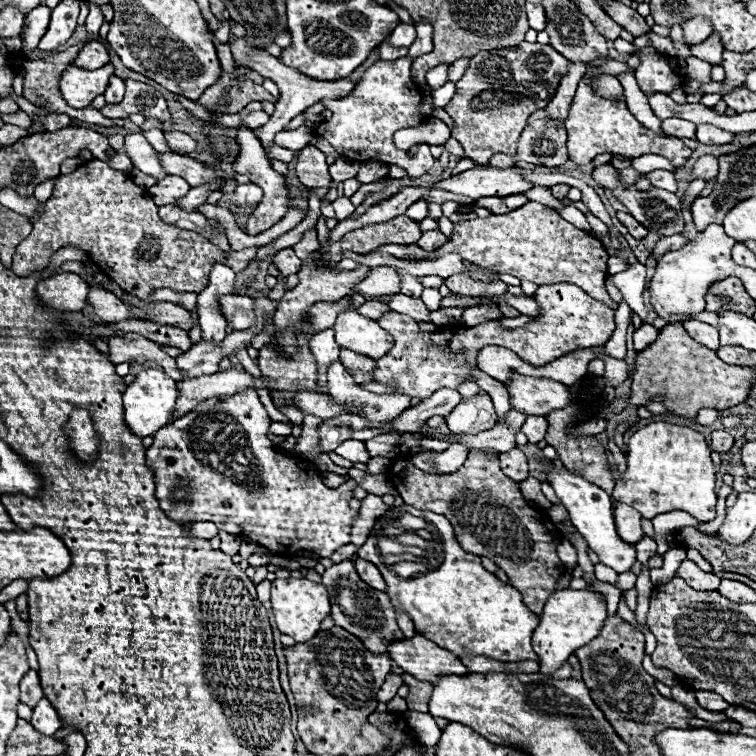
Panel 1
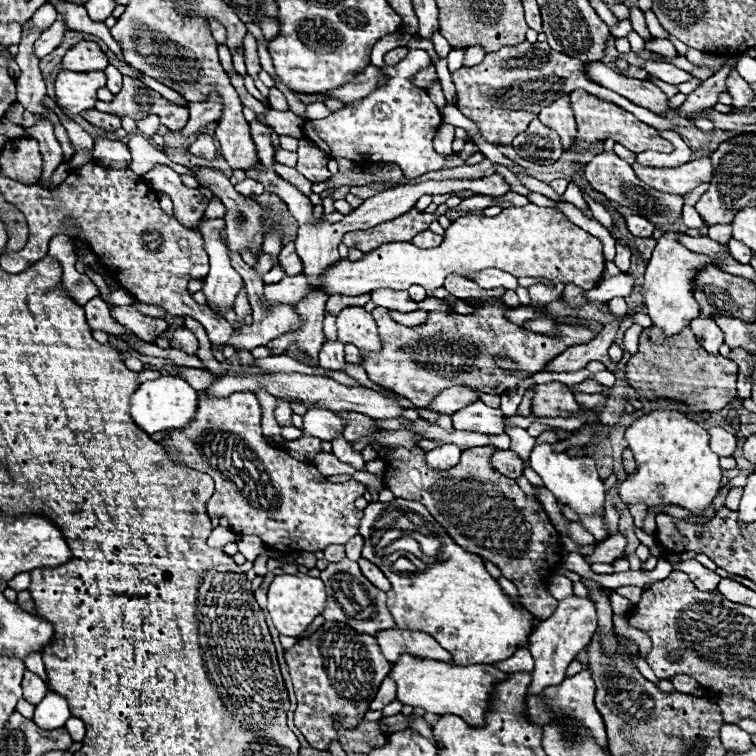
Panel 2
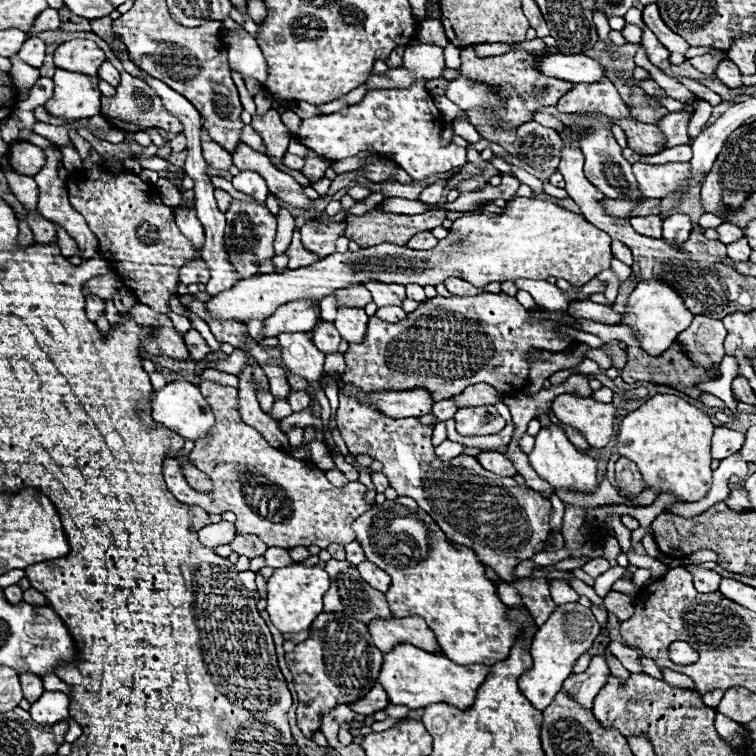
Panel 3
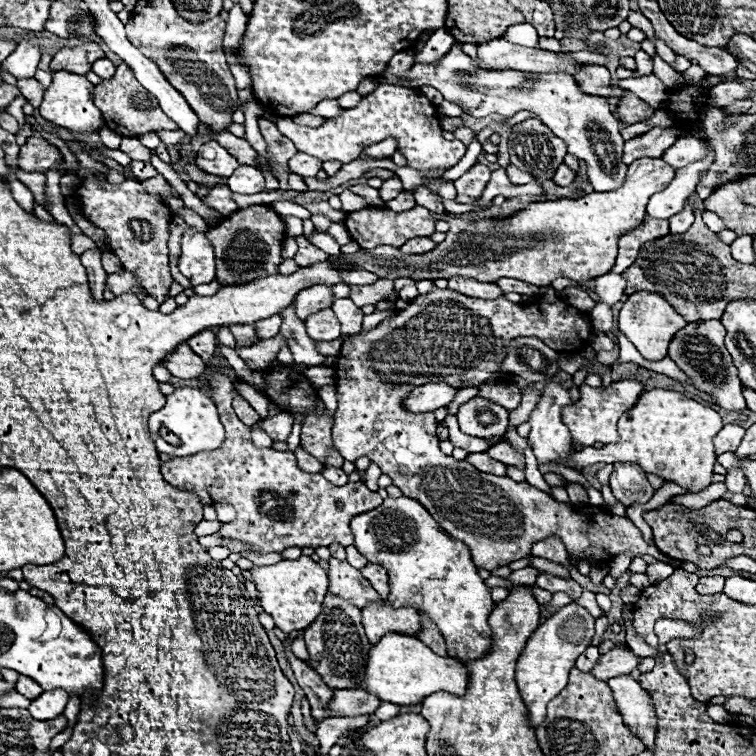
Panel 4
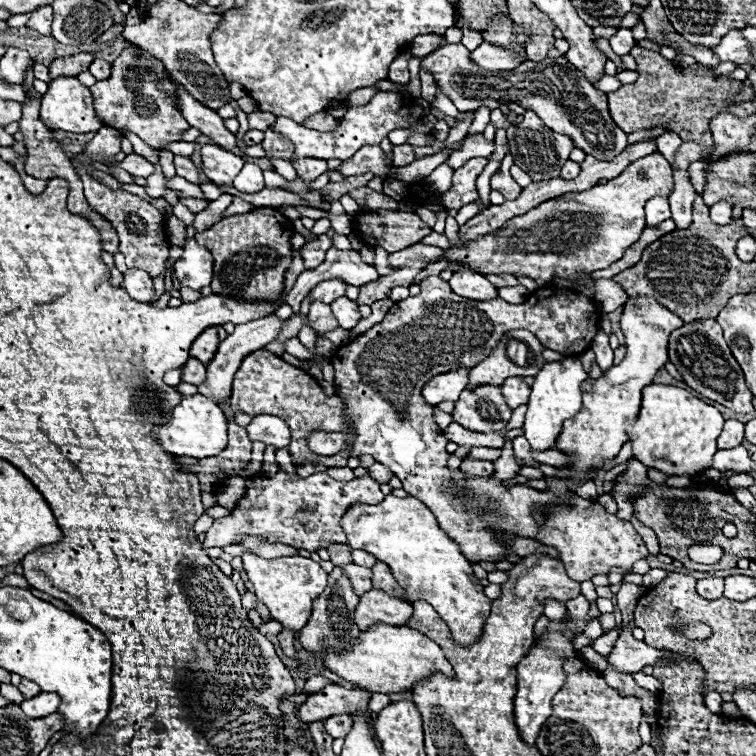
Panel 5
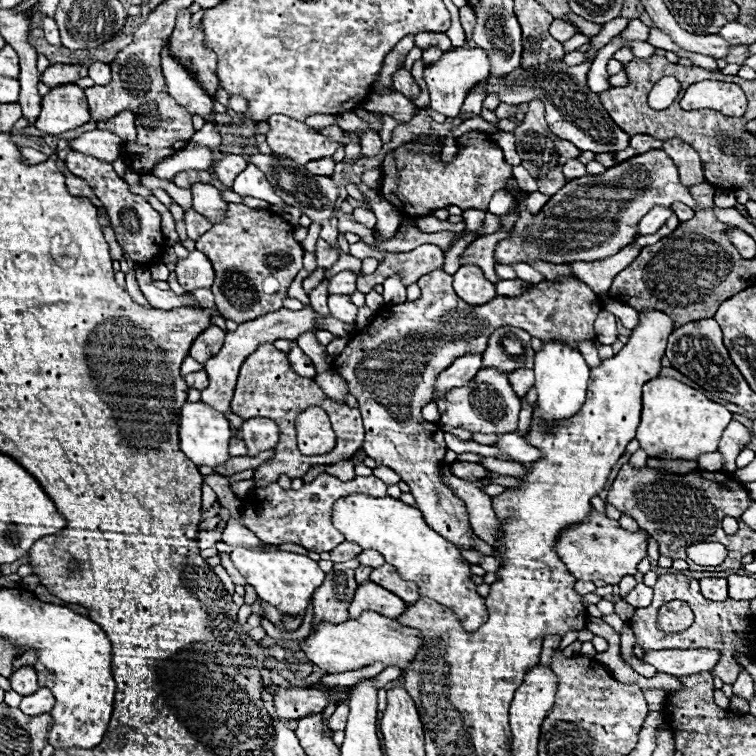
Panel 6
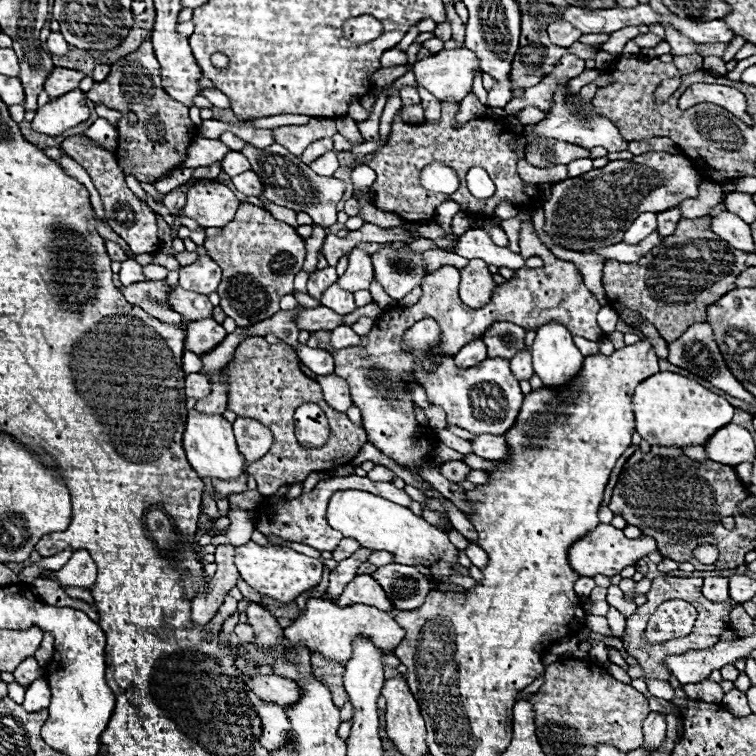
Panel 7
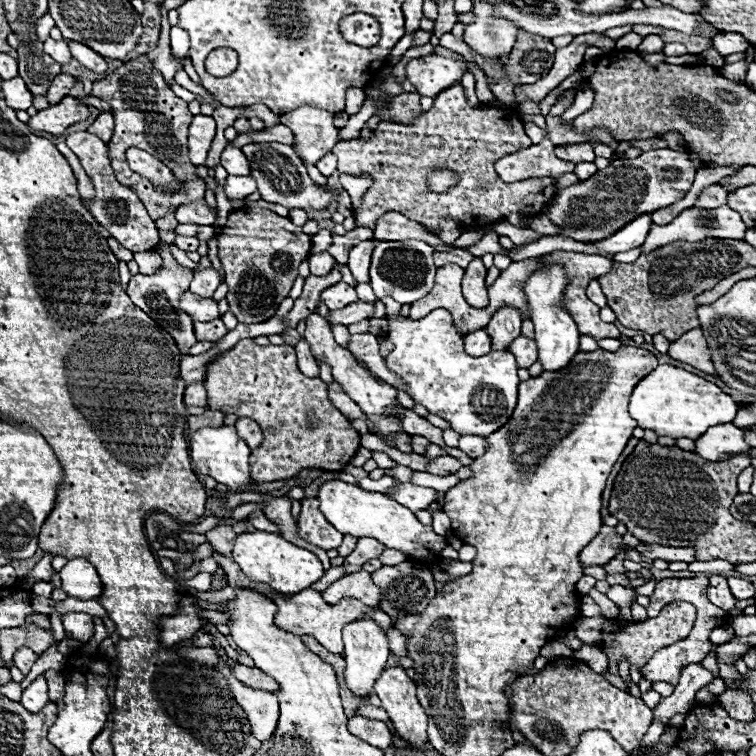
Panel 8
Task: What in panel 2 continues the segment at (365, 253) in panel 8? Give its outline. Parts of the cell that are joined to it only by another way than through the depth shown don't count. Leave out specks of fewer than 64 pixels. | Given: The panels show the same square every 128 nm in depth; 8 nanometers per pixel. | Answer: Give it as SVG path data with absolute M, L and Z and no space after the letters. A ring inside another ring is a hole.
M230 252L230 262L240 272L240 276L244 278L244 284L246 284L246 290L248 290L248 300L250 300L250 306L252 306L252 318L254 318L254 322L250 326L244 326L244 328L232 332L232 336L230 336L230 340L228 340L226 346L234 346L236 352L238 350L252 350L256 346L264 346L268 340L278 338L280 334L286 334L290 330L296 330L302 324L300 316L294 312L292 306L288 306L288 304L266 304L262 300L262 288L264 288L264 284L260 280L260 276L248 264L242 262L240 254Z

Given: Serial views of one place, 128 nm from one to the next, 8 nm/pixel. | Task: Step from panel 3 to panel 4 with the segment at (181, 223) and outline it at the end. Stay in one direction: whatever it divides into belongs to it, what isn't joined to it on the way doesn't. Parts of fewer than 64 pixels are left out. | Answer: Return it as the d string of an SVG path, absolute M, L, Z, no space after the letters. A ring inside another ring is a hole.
M190 226L186 228L182 236L182 256L178 260L178 268L192 286L208 284L216 278L214 250L204 232L198 232Z

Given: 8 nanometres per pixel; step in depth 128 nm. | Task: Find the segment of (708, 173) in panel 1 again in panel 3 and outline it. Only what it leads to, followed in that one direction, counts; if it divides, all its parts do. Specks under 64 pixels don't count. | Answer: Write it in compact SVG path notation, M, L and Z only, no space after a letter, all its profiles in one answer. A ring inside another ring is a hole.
M672 162L672 164L632 164L634 176L640 184L640 190L646 198L662 198L670 196L670 192L682 188L690 178L688 162Z

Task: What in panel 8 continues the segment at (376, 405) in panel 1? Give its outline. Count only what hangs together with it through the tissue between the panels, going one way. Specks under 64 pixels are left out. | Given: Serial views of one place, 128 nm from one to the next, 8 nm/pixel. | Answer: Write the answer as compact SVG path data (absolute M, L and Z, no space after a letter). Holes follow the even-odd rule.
M328 252L310 256L310 272L316 276L326 276L326 272L330 272L330 268L334 268L334 264L336 264L336 260Z

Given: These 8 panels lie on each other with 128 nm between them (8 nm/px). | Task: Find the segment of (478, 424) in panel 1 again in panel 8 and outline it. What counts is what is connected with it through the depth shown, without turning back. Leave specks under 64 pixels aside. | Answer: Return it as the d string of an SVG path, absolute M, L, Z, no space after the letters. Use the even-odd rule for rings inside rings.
M436 308L420 320L410 320L410 318L398 316L398 318L390 320L388 336L394 342L394 350L386 358L388 368L404 378L404 382L408 384L410 396L414 398L416 404L422 404L428 408L428 412L442 416L446 422L450 422L450 426L460 436L464 436L464 434L490 436L492 432L502 428L502 424L506 424L506 420L510 420L510 416L516 408L518 384L520 384L518 374L516 374L518 368L516 368L516 360L514 360L512 352L492 350L490 354L480 356L480 358L468 356L464 352L464 338L462 338L462 334L456 332L450 312L446 312L444 308Z

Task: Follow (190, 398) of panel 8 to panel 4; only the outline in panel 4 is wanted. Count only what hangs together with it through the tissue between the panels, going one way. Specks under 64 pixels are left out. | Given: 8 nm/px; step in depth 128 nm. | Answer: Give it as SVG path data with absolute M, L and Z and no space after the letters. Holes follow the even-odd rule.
M182 342L170 356L166 356L166 360L162 360L162 366L166 366L170 374L182 380L198 378L206 370L202 358L198 358L186 342Z

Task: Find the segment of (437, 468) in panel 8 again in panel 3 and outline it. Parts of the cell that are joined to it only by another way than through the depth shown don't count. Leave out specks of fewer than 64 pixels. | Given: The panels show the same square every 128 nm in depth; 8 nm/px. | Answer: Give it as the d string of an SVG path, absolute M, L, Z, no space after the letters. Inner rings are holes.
M482 452L476 458L486 470L490 470L490 472L494 472L498 476L510 476L512 478L512 476L518 474L514 464L510 464L510 460L500 452Z

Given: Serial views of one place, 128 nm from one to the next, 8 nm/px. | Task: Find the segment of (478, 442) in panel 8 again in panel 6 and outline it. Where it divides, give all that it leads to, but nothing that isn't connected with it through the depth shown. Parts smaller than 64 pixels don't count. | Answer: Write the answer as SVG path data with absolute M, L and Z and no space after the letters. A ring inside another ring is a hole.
M516 432L512 434L502 434L500 440L494 444L496 448L500 448L502 452L510 454L514 460L524 462L538 462L542 458L542 452L538 452L536 448L532 448L530 444L526 444L524 438L520 438Z

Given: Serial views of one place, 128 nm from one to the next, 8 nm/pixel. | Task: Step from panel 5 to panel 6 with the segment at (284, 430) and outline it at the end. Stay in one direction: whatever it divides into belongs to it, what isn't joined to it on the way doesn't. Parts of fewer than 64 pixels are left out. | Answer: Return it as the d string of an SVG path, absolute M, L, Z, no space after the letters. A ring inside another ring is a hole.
M250 418L238 430L248 446L248 456L256 456L264 450L276 448L280 440L280 428L270 418Z

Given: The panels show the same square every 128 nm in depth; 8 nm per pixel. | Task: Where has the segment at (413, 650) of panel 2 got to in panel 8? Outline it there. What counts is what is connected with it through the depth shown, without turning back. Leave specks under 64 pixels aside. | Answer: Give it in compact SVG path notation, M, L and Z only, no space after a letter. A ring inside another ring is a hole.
M364 570L342 576L334 584L330 584L322 592L322 596L328 604L336 604L342 598L356 598L356 600L362 600L364 604L370 604L370 606L380 604L380 588L370 580L370 574Z

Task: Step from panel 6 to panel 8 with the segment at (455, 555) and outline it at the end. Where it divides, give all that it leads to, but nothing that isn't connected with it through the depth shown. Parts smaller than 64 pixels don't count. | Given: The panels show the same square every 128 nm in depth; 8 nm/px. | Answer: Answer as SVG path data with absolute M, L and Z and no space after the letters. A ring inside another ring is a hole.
M332 480L326 482L320 492L320 512L326 516L326 520L338 528L342 534L350 534L356 538L376 538L382 542L386 548L400 550L406 560L416 562L416 564L440 564L438 560L442 558L440 552L448 546L446 538L436 534L432 526L422 524L414 512L404 508L402 504L394 502L388 496L382 496L380 492L366 492L354 484L346 484L342 480Z

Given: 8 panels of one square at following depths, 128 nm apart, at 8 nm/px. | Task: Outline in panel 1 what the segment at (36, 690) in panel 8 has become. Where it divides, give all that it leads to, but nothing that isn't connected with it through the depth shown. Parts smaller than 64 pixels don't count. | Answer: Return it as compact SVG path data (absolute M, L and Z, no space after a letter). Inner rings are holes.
M42 698L42 700L36 704L34 712L32 712L30 724L34 726L36 732L40 732L40 734L44 734L44 736L52 736L56 730L60 730L60 716L58 716L58 712L52 708L52 704L50 704L46 698Z

